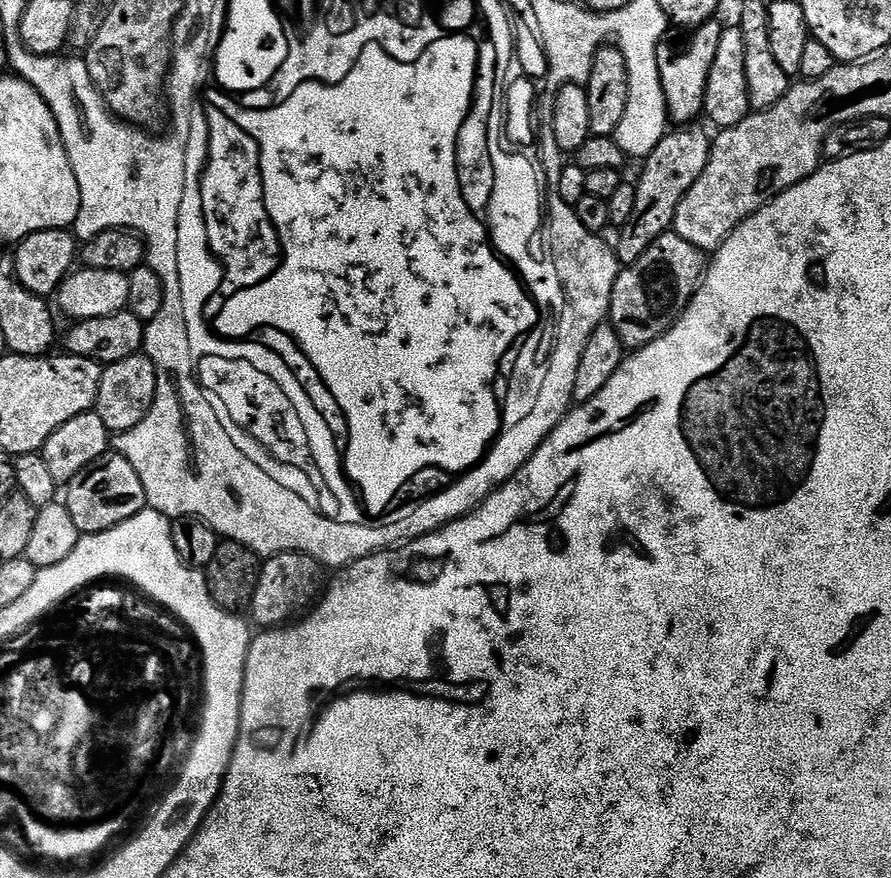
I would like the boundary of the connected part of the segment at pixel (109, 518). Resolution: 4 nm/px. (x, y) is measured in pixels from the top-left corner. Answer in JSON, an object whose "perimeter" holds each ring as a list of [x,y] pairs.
{"perimeter":[[[112,450],[102,458],[98,458],[82,474],[78,474],[66,486],[66,503],[74,524],[82,534],[105,532],[130,518],[143,512],[148,507],[146,486],[142,486],[142,478],[138,478],[138,470],[130,466],[130,462],[121,452]]]}

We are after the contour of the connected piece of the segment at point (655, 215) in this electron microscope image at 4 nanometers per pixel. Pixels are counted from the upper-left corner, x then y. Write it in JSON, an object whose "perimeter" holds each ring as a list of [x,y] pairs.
{"perimeter":[[[676,126],[665,132],[662,142],[658,142],[658,146],[654,146],[654,150],[643,161],[644,169],[640,172],[640,180],[635,181],[634,214],[630,214],[630,222],[626,222],[624,227],[619,229],[617,236],[620,237],[614,240],[616,256],[621,265],[627,266],[638,262],[638,258],[642,258],[642,254],[646,254],[646,250],[650,250],[652,243],[672,228],[682,198],[686,198],[690,186],[694,186],[694,182],[698,182],[698,178],[702,178],[702,170],[706,170],[706,162],[710,162],[713,137],[707,136],[702,129],[696,127]]]}

